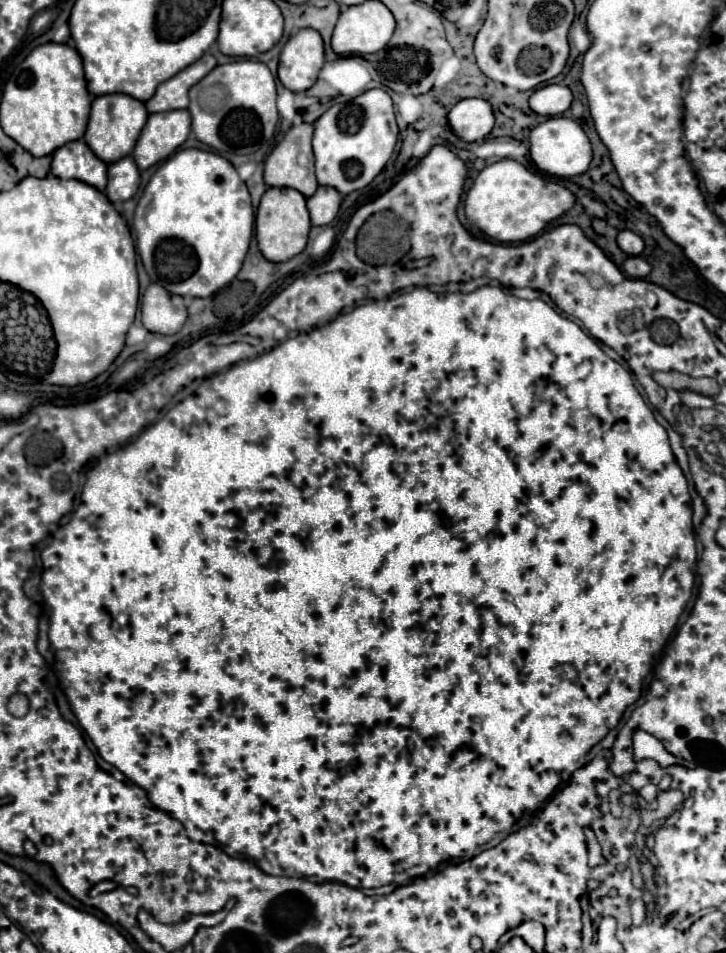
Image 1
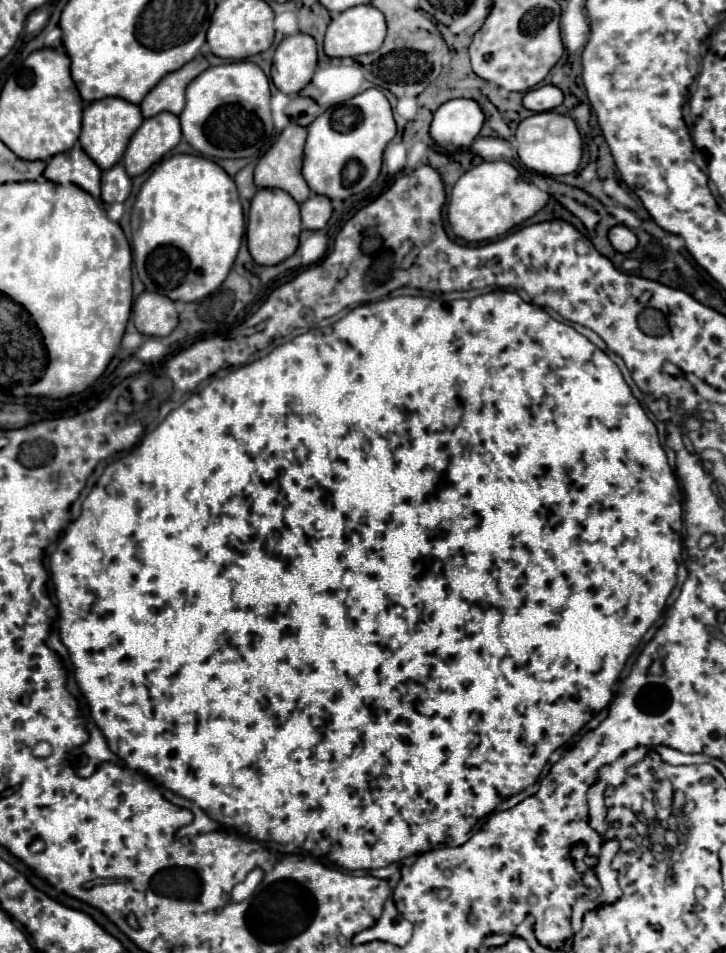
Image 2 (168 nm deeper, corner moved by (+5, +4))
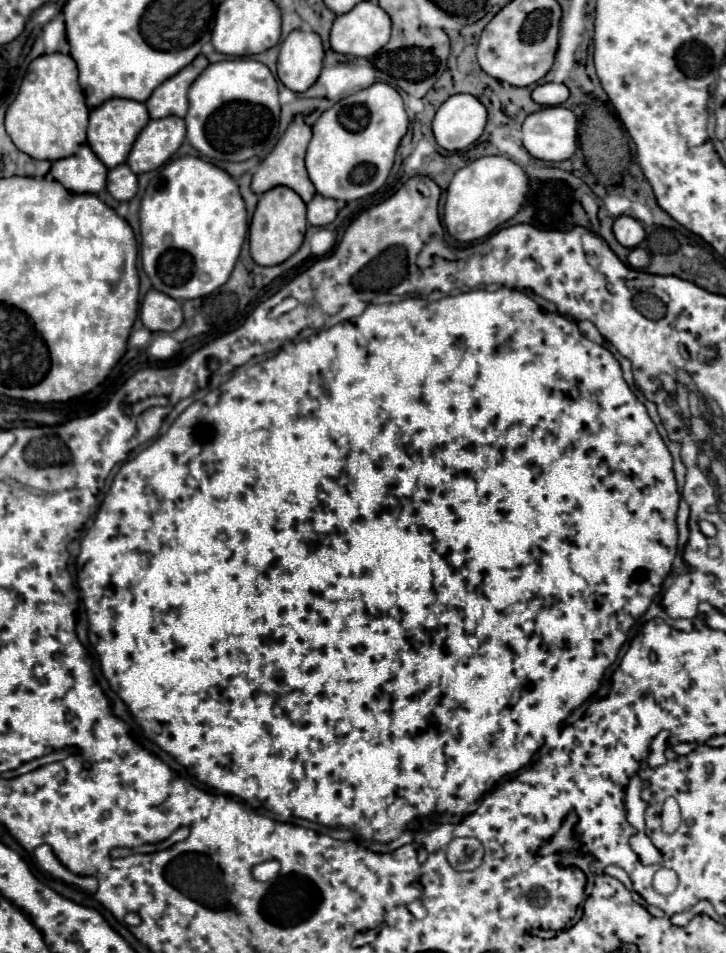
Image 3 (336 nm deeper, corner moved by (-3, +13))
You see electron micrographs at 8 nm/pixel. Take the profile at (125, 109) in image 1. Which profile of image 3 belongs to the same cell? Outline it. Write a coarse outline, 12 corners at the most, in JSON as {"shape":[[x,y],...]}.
{"shape":[[111,98],[91,110],[87,144],[107,168],[127,160],[149,122],[145,104]]}

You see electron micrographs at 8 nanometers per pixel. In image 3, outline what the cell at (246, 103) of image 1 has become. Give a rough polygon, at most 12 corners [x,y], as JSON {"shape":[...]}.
{"shape":[[263,62],[209,64],[189,88],[191,146],[213,162],[257,156],[277,134]]}

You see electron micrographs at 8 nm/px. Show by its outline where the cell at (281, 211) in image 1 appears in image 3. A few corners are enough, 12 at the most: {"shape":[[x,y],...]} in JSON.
{"shape":[[287,186],[261,196],[249,226],[259,266],[299,250],[305,202]]}

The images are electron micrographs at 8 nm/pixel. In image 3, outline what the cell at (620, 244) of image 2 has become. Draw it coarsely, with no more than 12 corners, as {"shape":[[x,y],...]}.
{"shape":[[619,216],[613,234],[619,244],[635,248],[645,238],[643,226]]}

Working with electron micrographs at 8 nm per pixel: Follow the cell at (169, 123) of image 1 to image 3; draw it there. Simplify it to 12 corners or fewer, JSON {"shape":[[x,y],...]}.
{"shape":[[179,116],[149,120],[127,164],[143,174],[163,166],[185,138]]}

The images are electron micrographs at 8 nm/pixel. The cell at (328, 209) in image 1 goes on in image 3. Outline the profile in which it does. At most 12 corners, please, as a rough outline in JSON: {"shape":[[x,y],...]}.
{"shape":[[315,194],[307,204],[311,226],[331,224],[337,216],[333,198]]}

